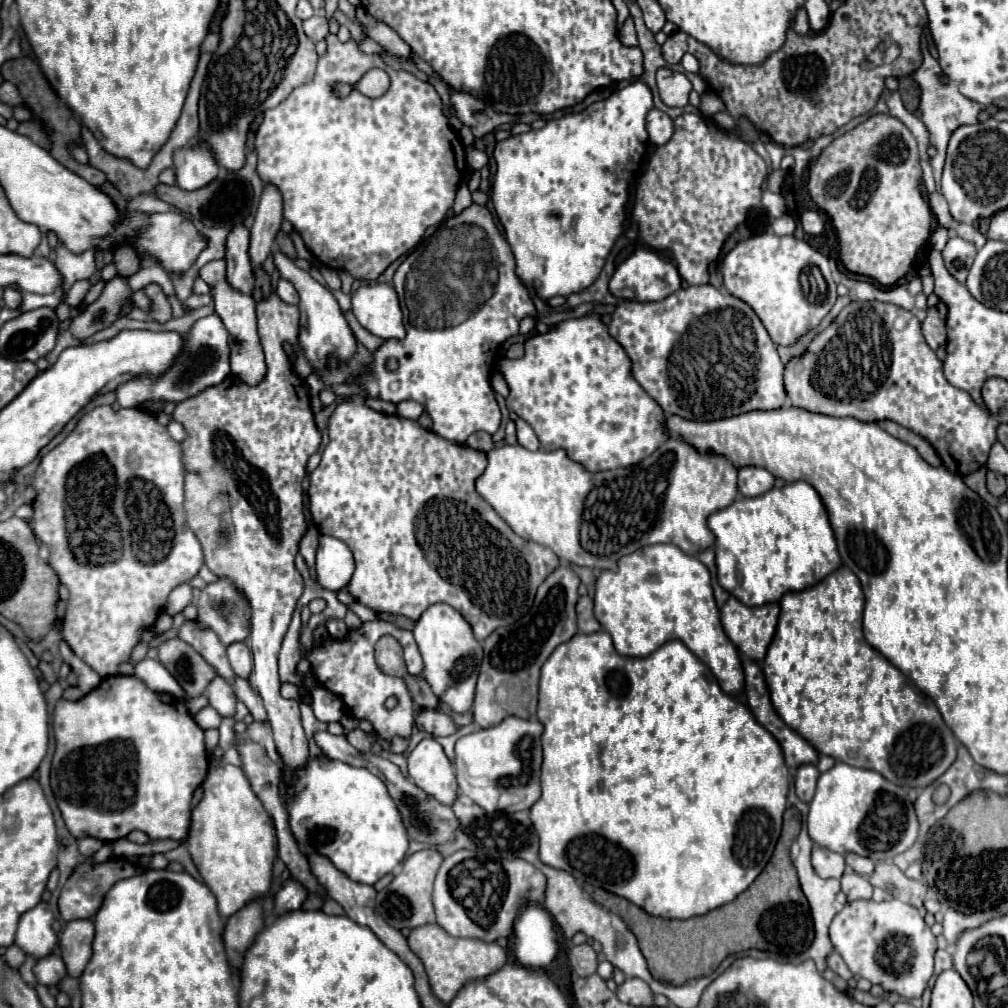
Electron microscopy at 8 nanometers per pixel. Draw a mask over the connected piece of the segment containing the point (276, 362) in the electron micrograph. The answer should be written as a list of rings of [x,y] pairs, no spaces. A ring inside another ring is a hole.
[[[276,292],[268,298],[256,302],[256,320],[258,320],[258,336],[266,354],[268,374],[264,382],[258,386],[246,386],[238,380],[238,376],[230,374],[228,380],[218,384],[216,388],[206,388],[200,396],[192,396],[176,406],[172,418],[180,422],[188,438],[182,442],[184,452],[184,470],[186,470],[186,486],[184,486],[184,512],[190,530],[200,540],[204,550],[206,566],[218,576],[228,576],[250,600],[252,608],[252,634],[248,646],[254,654],[254,672],[250,676],[250,686],[262,698],[264,708],[268,712],[268,720],[274,730],[276,748],[282,756],[284,774],[296,770],[308,758],[308,742],[300,722],[300,710],[296,700],[284,700],[280,696],[280,680],[278,680],[278,650],[282,638],[292,620],[298,598],[304,592],[302,574],[296,570],[294,558],[298,554],[298,542],[306,532],[306,520],[302,514],[302,478],[306,474],[308,458],[318,452],[320,446],[320,430],[314,424],[314,414],[310,410],[310,394],[306,384],[294,374],[288,356],[282,348],[284,338],[298,336],[298,306],[286,304],[280,300]]]

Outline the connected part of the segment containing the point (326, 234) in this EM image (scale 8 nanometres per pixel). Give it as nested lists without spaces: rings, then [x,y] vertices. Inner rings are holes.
[[[328,34],[326,42],[328,42],[328,52],[326,52],[324,58],[318,58],[318,68],[316,68],[314,78],[308,84],[296,88],[276,108],[264,112],[264,120],[262,120],[262,124],[258,128],[258,134],[256,134],[258,174],[260,174],[260,178],[264,182],[272,182],[274,186],[278,186],[278,190],[284,196],[284,218],[292,222],[294,230],[302,236],[302,240],[308,246],[308,250],[324,266],[334,268],[334,270],[346,270],[356,280],[376,280],[394,260],[398,260],[402,254],[410,252],[422,240],[424,232],[430,226],[438,226],[446,218],[448,210],[454,204],[454,196],[456,196],[456,190],[460,186],[460,178],[462,178],[462,174],[466,170],[466,150],[464,150],[464,144],[462,144],[460,136],[452,130],[452,126],[448,122],[448,116],[444,114],[444,104],[442,104],[438,92],[434,90],[434,86],[430,82],[422,82],[416,76],[412,76],[410,72],[394,70],[394,68],[386,66],[378,54],[372,54],[372,56],[358,54],[358,46],[356,46],[354,40],[348,40],[348,42],[342,44],[334,34]],[[372,68],[384,68],[388,72],[388,76],[390,76],[390,82],[392,82],[390,90],[382,98],[374,98],[372,100],[372,98],[362,96],[358,90],[352,90],[344,98],[336,96],[334,84],[350,84],[350,86],[354,86],[364,76],[364,72],[368,72]]]

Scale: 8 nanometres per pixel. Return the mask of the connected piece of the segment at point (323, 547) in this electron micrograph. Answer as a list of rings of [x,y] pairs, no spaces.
[[[320,536],[316,552],[316,576],[318,584],[326,590],[342,590],[354,572],[354,558],[350,548],[332,536]]]

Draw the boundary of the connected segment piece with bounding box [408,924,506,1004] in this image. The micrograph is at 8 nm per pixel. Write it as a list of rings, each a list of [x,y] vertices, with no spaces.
[[[426,924],[420,928],[414,928],[408,936],[408,944],[412,952],[422,960],[432,992],[444,1002],[450,1004],[452,998],[464,984],[472,980],[482,980],[494,972],[498,972],[506,964],[506,952],[500,948],[496,942],[484,944],[482,940],[464,940],[464,938],[454,938],[448,936],[438,924]]]

